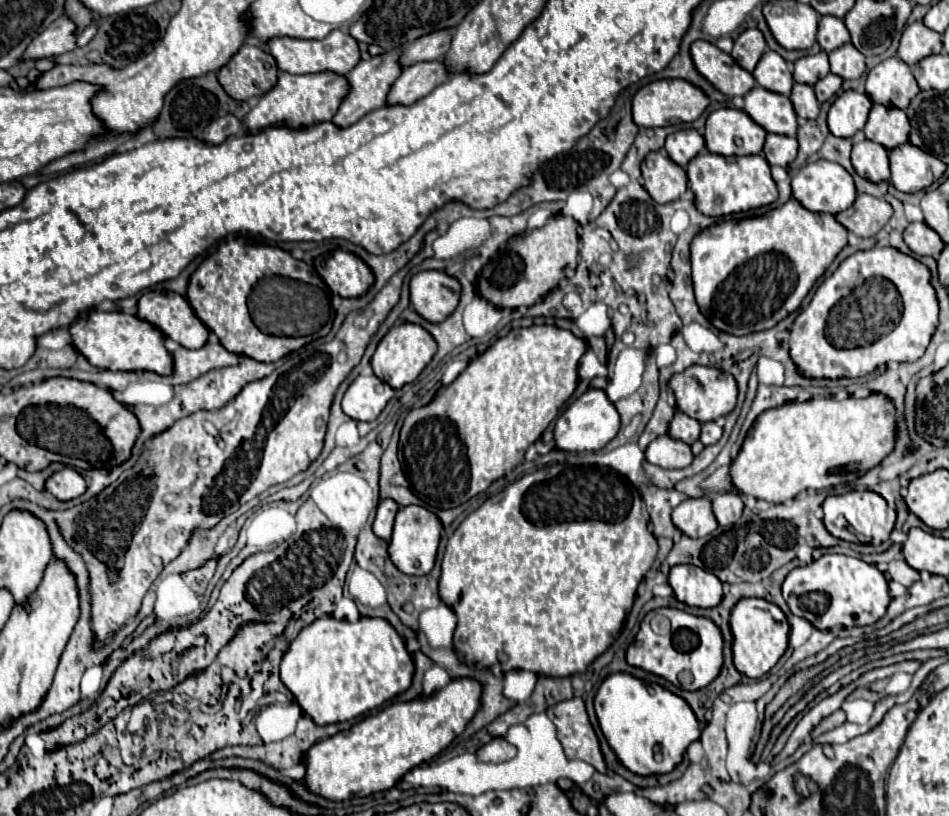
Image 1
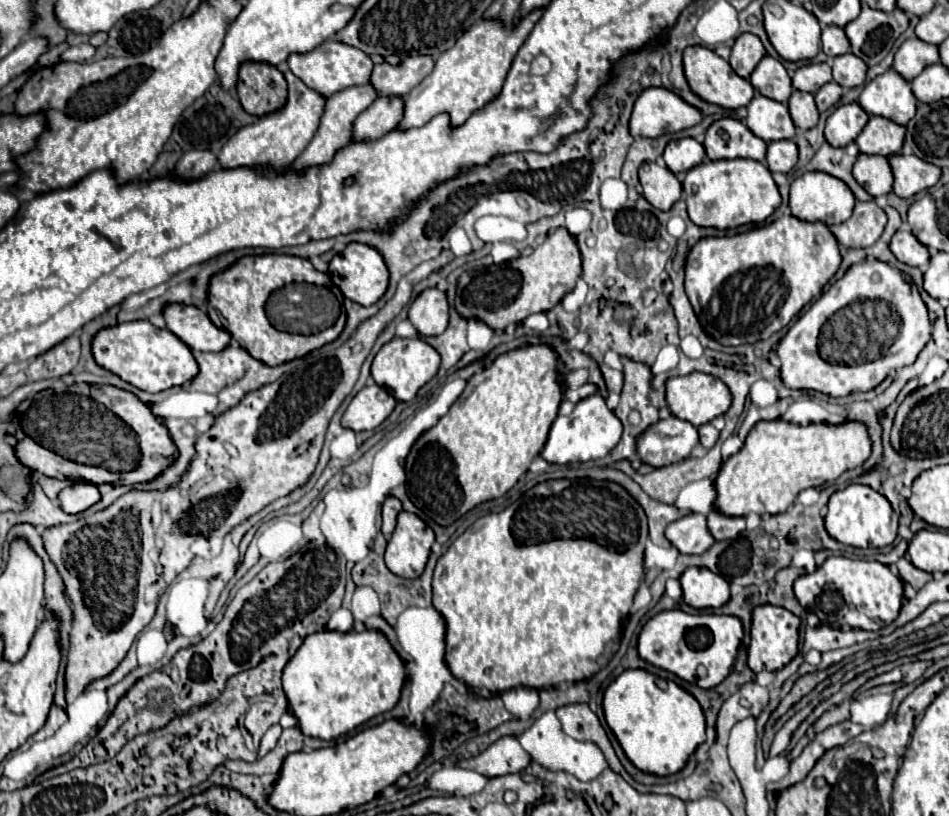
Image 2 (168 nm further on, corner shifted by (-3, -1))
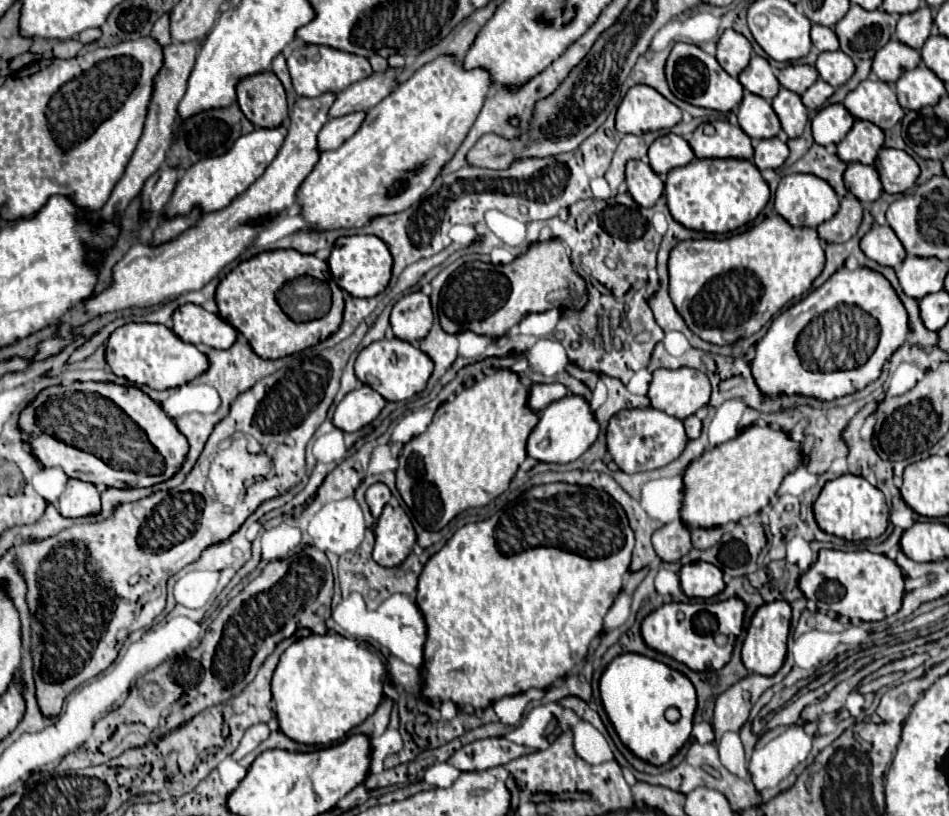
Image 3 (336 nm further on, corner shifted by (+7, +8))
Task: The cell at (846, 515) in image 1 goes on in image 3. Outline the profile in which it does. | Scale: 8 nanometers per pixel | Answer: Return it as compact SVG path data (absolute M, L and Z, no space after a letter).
M843 474L835 480L829 480L823 486L819 498L815 500L813 512L823 532L845 540L879 538L887 530L887 522L889 522L889 508L883 492L871 486L863 476L853 476L853 474Z

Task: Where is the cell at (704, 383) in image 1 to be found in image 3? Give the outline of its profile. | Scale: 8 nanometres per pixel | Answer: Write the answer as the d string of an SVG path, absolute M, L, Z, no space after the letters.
M659 368L653 372L647 398L653 408L685 420L709 402L709 394L711 384L703 372L693 368Z

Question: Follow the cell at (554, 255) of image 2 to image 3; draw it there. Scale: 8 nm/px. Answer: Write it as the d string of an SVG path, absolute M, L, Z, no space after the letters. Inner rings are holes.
M555 240L531 246L525 254L517 256L511 264L499 264L491 268L477 268L477 262L463 264L445 282L439 300L439 322L447 334L459 334L471 330L479 336L499 338L515 324L519 324L527 314L547 312L551 308L567 310L573 308L581 312L587 304L589 292L585 280L573 270L563 244ZM509 282L509 296L507 296Z

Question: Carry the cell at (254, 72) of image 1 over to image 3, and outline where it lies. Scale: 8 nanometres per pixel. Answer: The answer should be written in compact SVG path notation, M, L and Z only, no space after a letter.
M273 72L243 78L237 84L237 104L257 128L279 128L289 112L285 88Z

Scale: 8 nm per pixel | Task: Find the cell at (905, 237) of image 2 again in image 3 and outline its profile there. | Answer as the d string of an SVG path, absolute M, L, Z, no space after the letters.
M873 226L863 240L859 242L863 254L881 264L881 266L889 266L889 268L897 268L901 266L901 262L905 260L905 248L901 246L899 238L893 234L893 230L889 230L889 226Z

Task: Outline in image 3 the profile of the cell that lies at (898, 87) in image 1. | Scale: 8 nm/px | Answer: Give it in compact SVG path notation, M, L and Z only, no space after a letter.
M867 78L861 82L847 94L843 106L855 120L867 120L881 130L893 128L905 116L905 110L899 106L891 86L877 78Z

